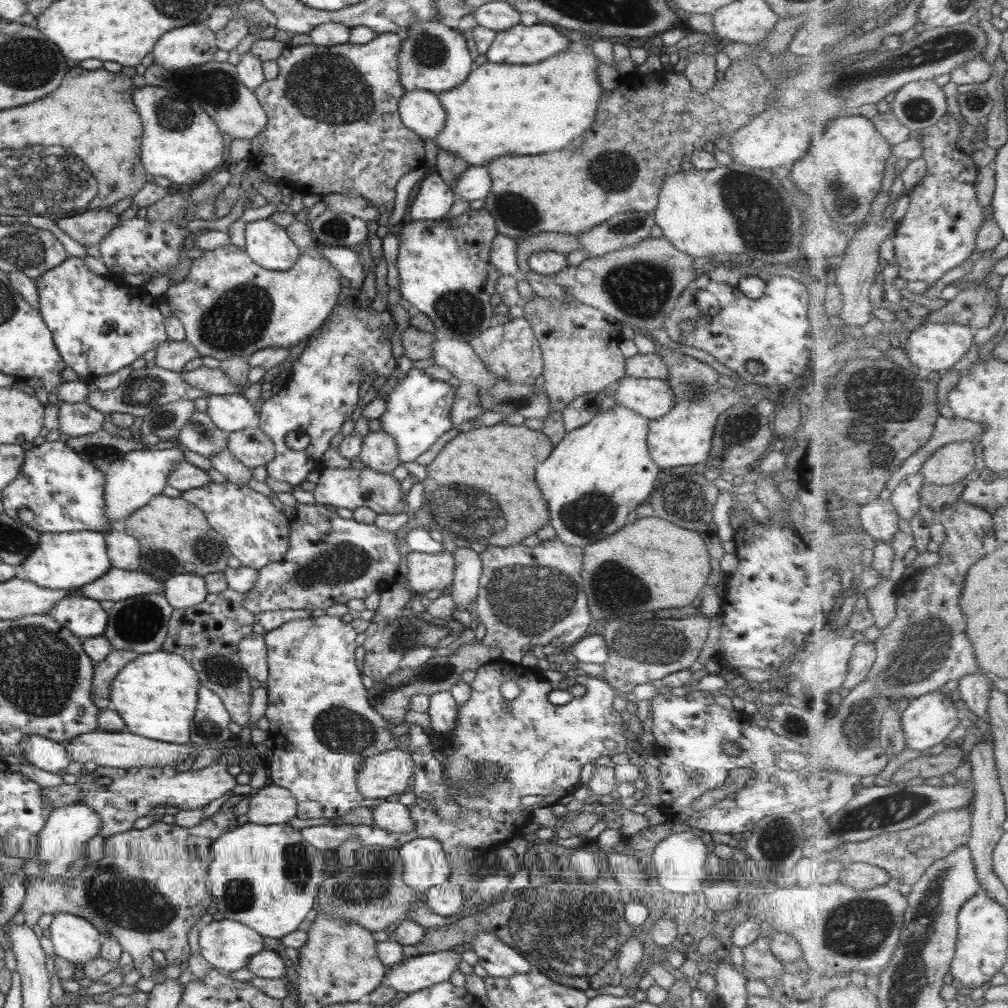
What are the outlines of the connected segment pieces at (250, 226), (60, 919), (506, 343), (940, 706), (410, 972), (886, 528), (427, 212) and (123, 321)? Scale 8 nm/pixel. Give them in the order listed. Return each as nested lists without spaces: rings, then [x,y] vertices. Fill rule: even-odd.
[[[268,218],[248,222],[244,240],[247,256],[265,270],[287,270],[300,255],[285,229]]]
[[[71,913],[56,914],[48,926],[54,954],[73,964],[85,964],[98,956],[101,936],[84,918]]]
[[[513,317],[505,324],[489,328],[467,343],[487,365],[488,371],[510,383],[533,385],[535,378],[541,374],[542,358],[537,339],[530,325],[521,317]]]
[[[941,691],[909,700],[901,719],[906,746],[926,754],[927,750],[949,738],[961,724],[961,717],[955,702]]]
[[[451,950],[403,958],[396,965],[386,968],[382,985],[387,986],[387,988],[393,988],[395,992],[405,992],[405,994],[417,992],[422,988],[429,988],[432,984],[447,981],[449,974],[457,969],[456,962],[460,958],[459,953]]]
[[[877,499],[859,510],[863,530],[878,543],[892,543],[899,532],[900,514],[890,499]]]
[[[431,174],[419,184],[419,192],[409,208],[411,221],[438,221],[453,204],[454,193],[437,174]]]
[[[68,256],[63,262],[60,262],[57,266],[51,268],[51,270],[45,271],[39,278],[34,280],[36,284],[36,291],[39,297],[38,308],[41,318],[44,320],[49,333],[51,334],[53,344],[61,357],[61,360],[65,363],[65,366],[69,366],[73,372],[78,376],[105,376],[106,374],[113,374],[117,372],[120,368],[125,368],[129,366],[133,360],[143,356],[147,350],[154,350],[157,348],[166,338],[166,333],[163,327],[163,315],[159,313],[157,309],[157,301],[149,296],[141,296],[139,293],[131,294],[131,288],[127,288],[127,285],[118,283],[114,280],[110,280],[107,276],[99,275],[93,273],[93,271],[88,270],[85,266],[85,262],[81,257],[70,257]]]

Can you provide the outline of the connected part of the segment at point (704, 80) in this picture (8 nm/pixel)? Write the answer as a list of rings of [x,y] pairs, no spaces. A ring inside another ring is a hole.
[[[703,52],[690,54],[687,65],[683,70],[683,77],[691,83],[695,93],[707,93],[715,85],[715,58]]]

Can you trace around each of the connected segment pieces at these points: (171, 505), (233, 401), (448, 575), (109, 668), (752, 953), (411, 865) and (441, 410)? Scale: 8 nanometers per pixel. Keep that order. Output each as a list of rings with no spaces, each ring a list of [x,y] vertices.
[[[158,494],[132,512],[119,528],[139,544],[139,566],[147,576],[165,583],[167,578],[188,573],[197,577],[223,572],[230,557],[223,537],[207,525],[203,513],[181,497]]]
[[[242,394],[209,395],[204,412],[225,434],[256,425],[255,411]]]
[[[447,551],[439,554],[409,552],[405,581],[415,596],[430,590],[449,588],[453,580],[454,559]]]
[[[111,648],[106,658],[93,665],[90,695],[91,702],[99,711],[112,708],[111,701],[108,699],[109,685],[113,681],[115,674],[137,656],[139,654],[132,650],[115,650]]]
[[[759,935],[741,949],[743,955],[742,975],[746,980],[763,980],[779,973],[781,964],[771,954],[768,944],[770,936]]]
[[[414,838],[398,848],[403,865],[402,881],[414,893],[447,881],[450,873],[447,854],[430,838]]]
[[[411,367],[393,391],[385,397],[384,411],[378,414],[380,430],[395,441],[400,462],[415,461],[443,432],[453,427],[450,412],[455,391],[448,383],[433,380],[423,370]]]

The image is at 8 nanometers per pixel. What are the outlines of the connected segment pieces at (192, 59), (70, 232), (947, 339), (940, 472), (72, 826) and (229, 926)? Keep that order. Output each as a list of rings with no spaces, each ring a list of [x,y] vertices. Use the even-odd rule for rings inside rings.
[[[198,22],[164,32],[153,45],[151,56],[153,63],[165,70],[181,70],[181,68],[197,67],[199,64],[212,61],[216,50],[214,32],[205,23]]]
[[[109,207],[89,208],[75,216],[54,220],[57,228],[81,246],[95,246],[119,221],[119,215],[111,213]]]
[[[923,323],[918,330],[910,334],[906,343],[908,360],[922,373],[928,371],[945,372],[955,366],[969,352],[975,342],[975,329],[957,323]]]
[[[971,441],[952,442],[935,451],[920,473],[927,483],[952,485],[975,470],[975,447]]]
[[[80,803],[53,809],[42,829],[37,833],[37,860],[43,862],[43,869],[48,878],[53,878],[68,872],[71,865],[85,858],[85,844],[92,836],[97,835],[101,821],[95,812]]]
[[[224,918],[199,925],[198,946],[207,964],[230,973],[243,968],[247,959],[262,949],[263,941],[248,926]]]

